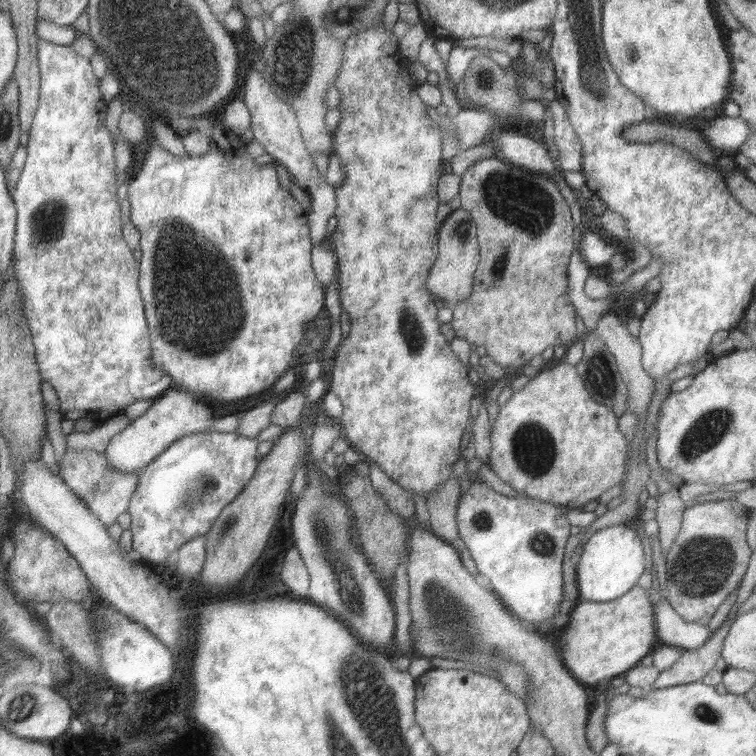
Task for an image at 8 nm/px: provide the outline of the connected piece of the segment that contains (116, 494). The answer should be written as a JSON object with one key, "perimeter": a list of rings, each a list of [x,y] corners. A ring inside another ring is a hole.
{"perimeter":[[[70,449],[61,460],[61,476],[68,482],[68,486],[76,491],[90,510],[100,517],[100,520],[110,527],[131,508],[132,499],[140,486],[142,471],[136,473],[120,473],[114,469],[107,455],[96,450],[74,451]]]}

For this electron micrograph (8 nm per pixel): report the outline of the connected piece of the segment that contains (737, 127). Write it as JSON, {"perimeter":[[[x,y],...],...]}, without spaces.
{"perimeter":[[[719,113],[710,120],[709,126],[706,126],[701,134],[714,147],[717,154],[732,155],[737,153],[743,142],[751,136],[751,128],[748,121],[740,117]]]}

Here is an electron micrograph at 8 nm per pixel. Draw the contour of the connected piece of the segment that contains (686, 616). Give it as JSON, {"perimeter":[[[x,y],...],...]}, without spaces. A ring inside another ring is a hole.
{"perimeter":[[[735,498],[696,503],[688,506],[684,511],[682,527],[667,552],[666,588],[668,588],[668,600],[673,610],[681,617],[685,625],[689,622],[709,624],[718,606],[730,596],[730,592],[734,592],[740,586],[752,558],[752,550],[746,541],[749,514],[750,510]]]}

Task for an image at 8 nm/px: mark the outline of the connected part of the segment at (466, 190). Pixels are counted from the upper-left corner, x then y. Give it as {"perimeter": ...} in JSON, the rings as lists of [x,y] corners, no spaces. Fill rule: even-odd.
{"perimeter":[[[492,156],[476,162],[465,172],[461,190],[463,208],[472,212],[479,226],[483,261],[472,298],[454,307],[451,323],[458,338],[485,347],[487,355],[510,375],[528,365],[532,357],[542,355],[547,347],[567,346],[578,335],[576,310],[568,287],[568,263],[574,252],[572,213],[558,186],[536,174]]]}

